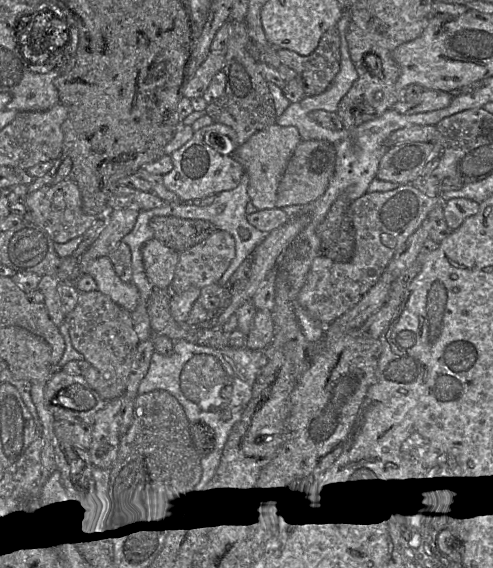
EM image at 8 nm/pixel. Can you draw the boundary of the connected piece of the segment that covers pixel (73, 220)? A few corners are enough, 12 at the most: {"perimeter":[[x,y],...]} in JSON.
{"perimeter":[[70,178],[28,193],[29,221],[54,243],[81,237],[83,212]]}

